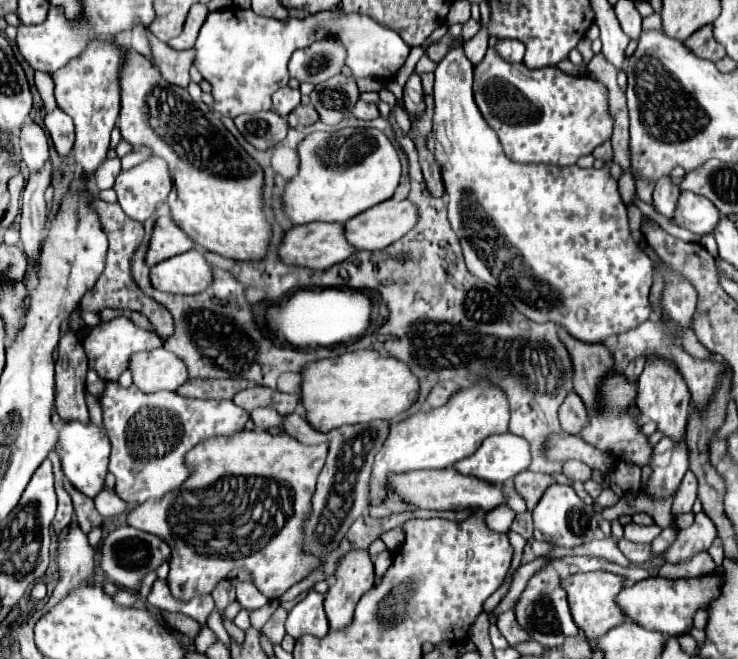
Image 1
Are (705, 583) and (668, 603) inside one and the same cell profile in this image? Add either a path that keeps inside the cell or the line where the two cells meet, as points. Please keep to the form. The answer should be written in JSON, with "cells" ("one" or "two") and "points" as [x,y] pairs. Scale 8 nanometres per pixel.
{"cells":"one","points":[[686,598]]}

